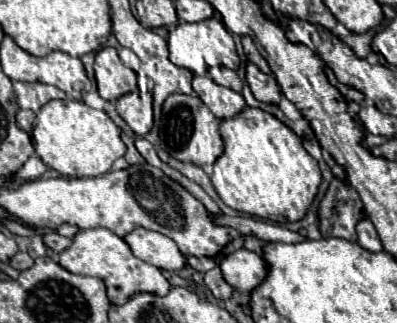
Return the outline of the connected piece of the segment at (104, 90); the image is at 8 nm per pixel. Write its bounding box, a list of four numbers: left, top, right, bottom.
[94,48,136,100]

